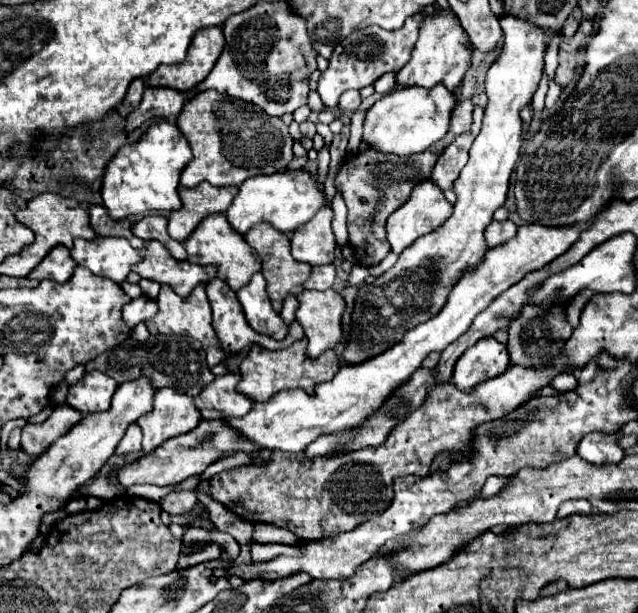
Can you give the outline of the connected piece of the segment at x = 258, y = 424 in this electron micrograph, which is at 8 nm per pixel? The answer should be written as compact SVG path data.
M596 213L586 223L560 225L560 227L544 227L540 223L520 225L514 239L506 241L500 247L488 249L482 263L464 271L462 279L454 285L446 305L434 319L406 331L400 343L362 363L342 365L332 381L324 381L316 387L314 395L308 395L306 391L300 389L280 391L278 395L274 395L274 399L270 399L270 403L254 403L248 415L238 419L228 419L228 423L232 427L238 427L260 449L268 451L280 449L290 453L304 451L306 445L316 441L320 435L330 435L356 427L370 413L374 413L396 387L400 387L410 379L410 375L420 367L422 359L430 351L440 353L446 345L456 341L470 327L472 319L480 311L484 311L502 291L518 283L526 273L542 269L552 259L568 251L578 241L580 233L586 231L594 223L594 219L598 219L598 215L600 213Z

